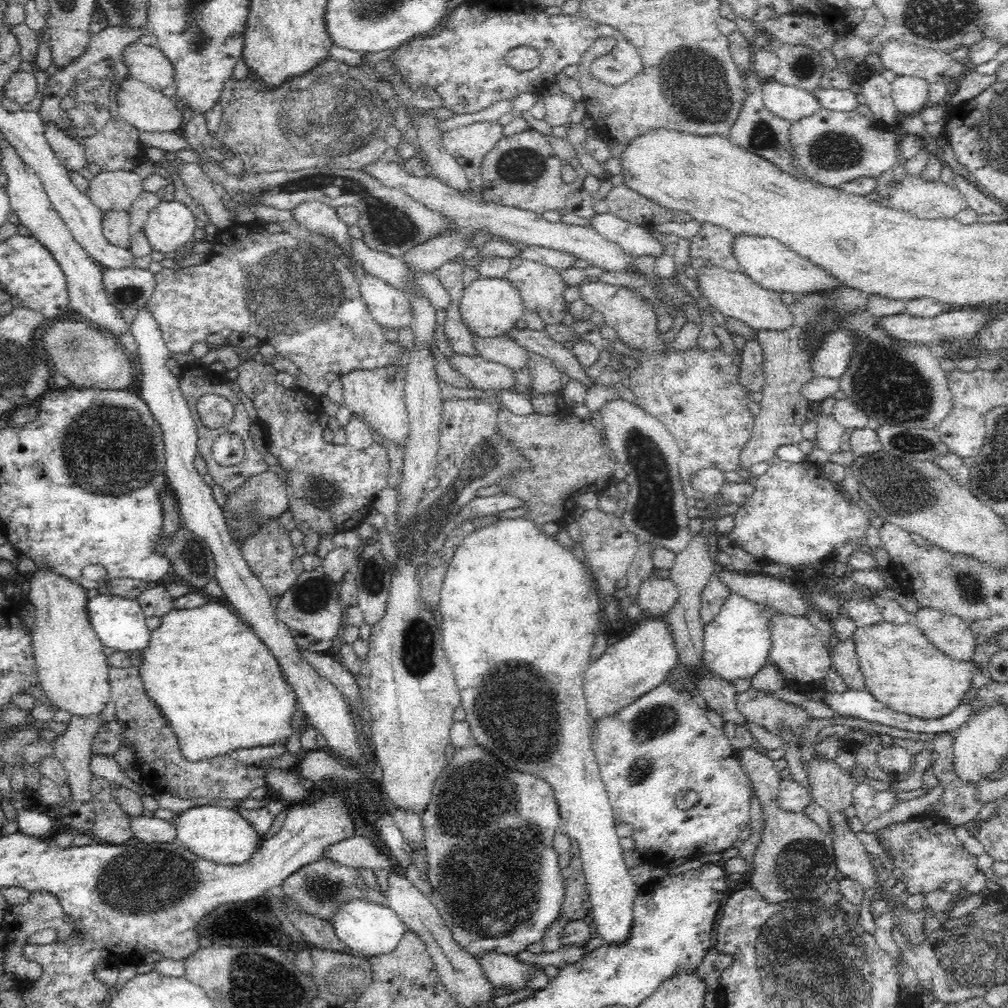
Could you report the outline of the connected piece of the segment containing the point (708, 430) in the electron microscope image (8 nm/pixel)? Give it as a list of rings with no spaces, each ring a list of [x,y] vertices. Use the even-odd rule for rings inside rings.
[[[592,281],[580,283],[579,290],[580,300],[592,306],[594,311],[600,312],[605,319],[605,325],[612,326],[620,340],[626,340],[630,348],[642,351],[643,356],[639,358],[640,366],[630,375],[630,387],[634,393],[635,404],[666,426],[680,448],[678,470],[686,488],[686,496],[704,498],[704,493],[690,489],[692,476],[702,468],[717,468],[722,472],[735,470],[741,477],[749,479],[750,471],[740,468],[739,465],[740,454],[748,444],[755,425],[755,415],[749,409],[753,394],[740,384],[740,362],[743,354],[738,354],[738,350],[733,354],[725,354],[722,348],[702,352],[697,346],[692,350],[672,350],[664,343],[664,335],[657,332],[658,316],[651,302],[640,293],[635,294],[635,289]]]

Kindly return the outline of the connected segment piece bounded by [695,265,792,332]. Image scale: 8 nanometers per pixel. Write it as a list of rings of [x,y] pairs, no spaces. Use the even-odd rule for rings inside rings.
[[[708,265],[701,268],[695,280],[697,290],[703,294],[708,304],[713,309],[719,310],[726,318],[742,321],[756,332],[762,332],[762,330],[780,332],[792,326],[792,313],[780,299],[780,293],[762,288],[740,270],[733,271],[716,265]]]

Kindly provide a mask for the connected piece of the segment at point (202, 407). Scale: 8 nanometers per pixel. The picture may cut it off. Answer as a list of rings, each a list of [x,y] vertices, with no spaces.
[[[204,394],[196,403],[201,423],[206,428],[221,430],[224,426],[232,424],[235,410],[233,404],[219,394]]]

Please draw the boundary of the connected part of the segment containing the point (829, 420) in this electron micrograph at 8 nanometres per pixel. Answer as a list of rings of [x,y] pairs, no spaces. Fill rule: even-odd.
[[[819,411],[811,419],[817,426],[816,446],[819,449],[836,454],[846,447],[846,438],[849,430],[845,429],[840,422],[836,421],[833,414],[823,414]]]

